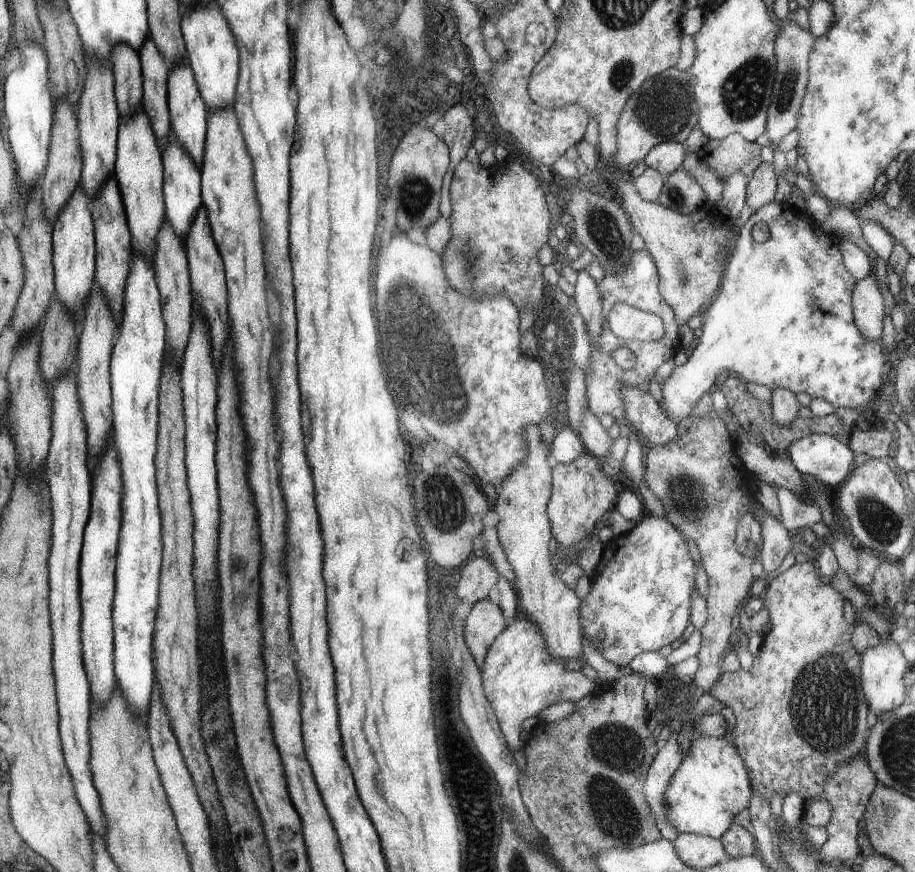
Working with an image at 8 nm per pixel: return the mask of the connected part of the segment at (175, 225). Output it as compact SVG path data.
M173 135L170 138L165 152L161 152L162 173L165 175L162 180L162 194L165 201L165 216L163 218L174 230L175 236L184 243L187 235L190 234L191 224L194 223L195 216L198 215L199 208L202 207L201 173L194 161L187 156L182 145L173 138Z

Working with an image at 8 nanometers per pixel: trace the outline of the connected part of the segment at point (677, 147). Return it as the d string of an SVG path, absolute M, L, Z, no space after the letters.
M668 140L651 147L644 156L644 163L645 166L654 168L663 175L670 175L681 168L683 156L685 156L684 143Z

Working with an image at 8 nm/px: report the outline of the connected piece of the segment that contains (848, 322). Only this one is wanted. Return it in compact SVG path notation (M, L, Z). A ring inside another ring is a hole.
M769 202L761 206L757 211L753 212L745 224L740 224L740 232L738 234L738 241L734 244L731 252L727 256L727 264L725 270L722 272L722 282L715 294L711 304L702 309L703 312L703 325L701 328L701 336L697 346L691 352L686 362L677 367L673 367L672 371L663 381L660 386L662 392L662 400L659 403L660 412L667 419L673 421L675 424L682 418L687 417L691 409L698 403L703 393L712 391L715 388L716 382L723 374L737 376L744 383L755 383L763 385L771 392L777 388L789 390L797 394L805 392L811 399L822 399L833 407L846 407L846 408L861 408L867 406L879 392L879 388L885 382L885 376L889 372L888 360L883 356L883 346L875 346L871 341L867 341L858 332L858 328L853 324L854 316L851 316L851 288L855 288L855 278L847 272L843 265L843 256L839 250L839 238L836 235L829 235L823 232L821 228L811 220L806 212L800 212L791 208L787 202ZM754 224L763 224L769 229L769 238L763 244L757 244L751 237L751 228Z

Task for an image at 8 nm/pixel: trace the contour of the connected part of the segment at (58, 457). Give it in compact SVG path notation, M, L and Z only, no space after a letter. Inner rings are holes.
M76 369L67 376L59 376L59 384L55 384L54 400L54 436L50 446L50 456L46 462L46 481L51 486L53 494L52 514L53 520L53 540L50 553L50 606L52 613L52 628L54 633L54 674L56 677L56 692L58 693L58 704L60 709L61 723L60 733L62 734L62 744L67 766L71 776L74 778L75 792L77 792L79 804L92 827L94 836L103 838L107 844L107 832L109 829L109 818L103 808L103 800L99 794L99 788L95 784L95 774L91 770L91 718L92 718L92 698L91 684L84 664L82 624L83 624L83 602L82 602L82 581L80 566L82 564L82 550L84 546L85 526L89 522L92 512L94 478L91 476L90 465L87 464L89 452L87 452L87 424L83 420L83 410L79 402L79 384L76 377Z

